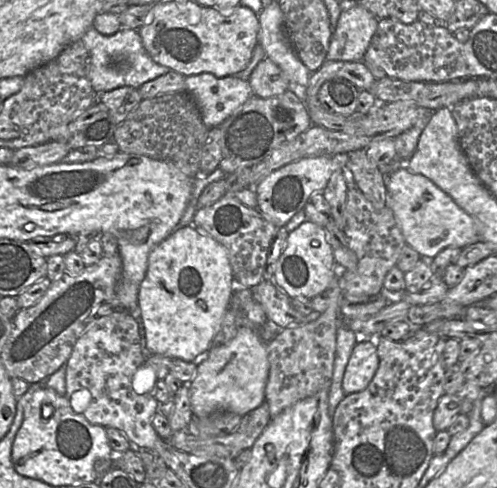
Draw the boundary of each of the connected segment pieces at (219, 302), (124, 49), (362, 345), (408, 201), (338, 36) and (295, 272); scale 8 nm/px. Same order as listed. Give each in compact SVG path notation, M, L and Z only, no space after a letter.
M194 225L174 230L166 239L157 244L149 253L147 271L142 280L138 294L138 305L145 330L146 347L152 354L160 354L173 359L193 362L199 354L204 354L211 347L212 340L217 334L225 311L233 292L233 271L226 248L213 239L209 234L198 230Z
M92 25L82 36L90 55L90 80L97 93L129 86L139 88L142 84L170 71L166 66L153 61L145 50L138 30L121 28L112 35L103 35Z
M379 336L355 344L342 380L345 395L364 390L373 379L379 367Z
M407 167L384 176L388 190L386 206L392 209L406 245L413 247L421 257L434 258L447 247L463 249L480 240L473 217L429 178Z
M357 2L345 4L332 32L326 60L363 61L378 20Z
M305 221L289 233L286 247L275 265L273 278L276 285L290 298L306 297L311 299L325 291L336 275L337 262L332 246L327 240L326 229L311 221Z

